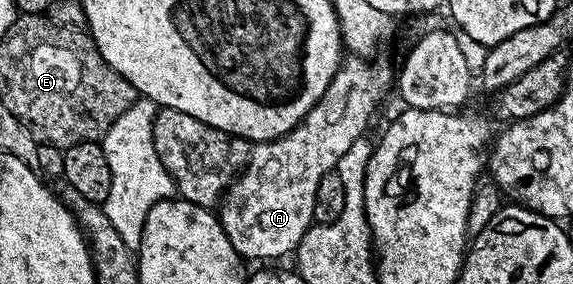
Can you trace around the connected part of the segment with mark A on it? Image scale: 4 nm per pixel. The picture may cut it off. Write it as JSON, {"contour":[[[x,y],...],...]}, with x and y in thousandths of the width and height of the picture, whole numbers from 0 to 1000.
{"contour":[[[606,197],[579,278],[572,320],[565,320],[565,335],[545,377],[545,391],[538,391],[534,415],[515,454],[503,461],[494,482],[445,507],[438,521],[429,592],[417,606],[384,711],[387,806],[417,905],[431,923],[471,926],[476,923],[471,919],[476,905],[492,905],[497,891],[511,894],[518,880],[529,827],[539,813],[548,778],[551,658],[558,648],[558,630],[588,585],[600,532],[607,532],[607,518],[614,518],[621,489],[635,479],[660,352],[679,299],[682,310],[684,243],[681,257],[677,232],[651,222],[651,211],[627,197]]]}

